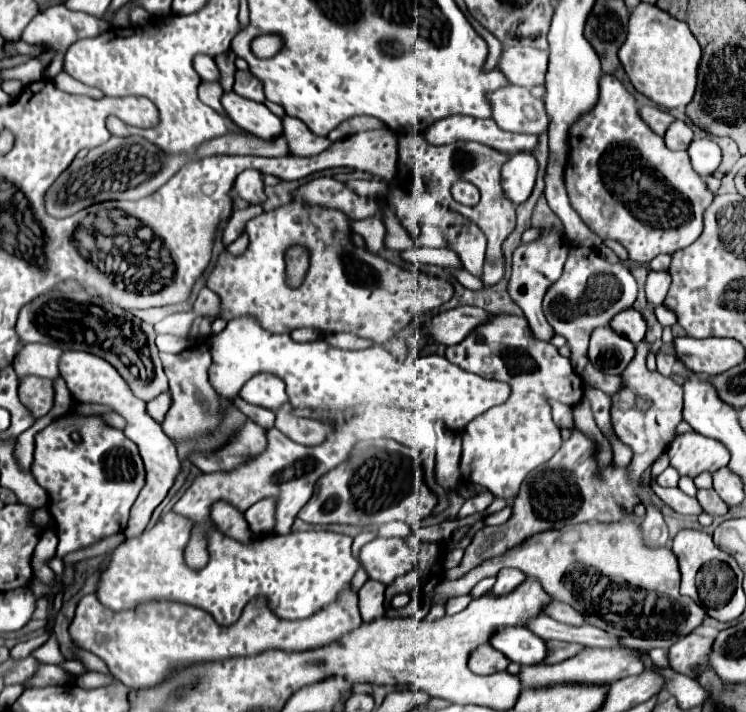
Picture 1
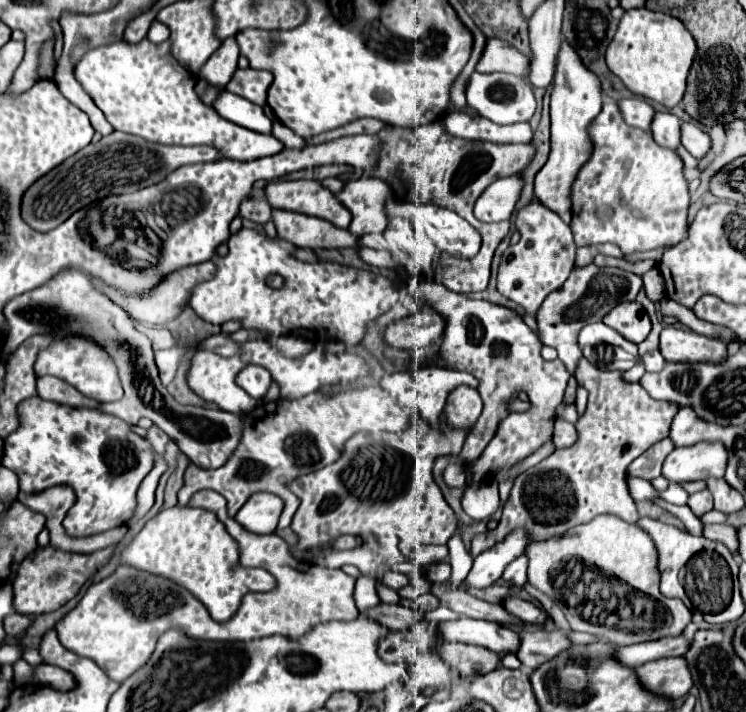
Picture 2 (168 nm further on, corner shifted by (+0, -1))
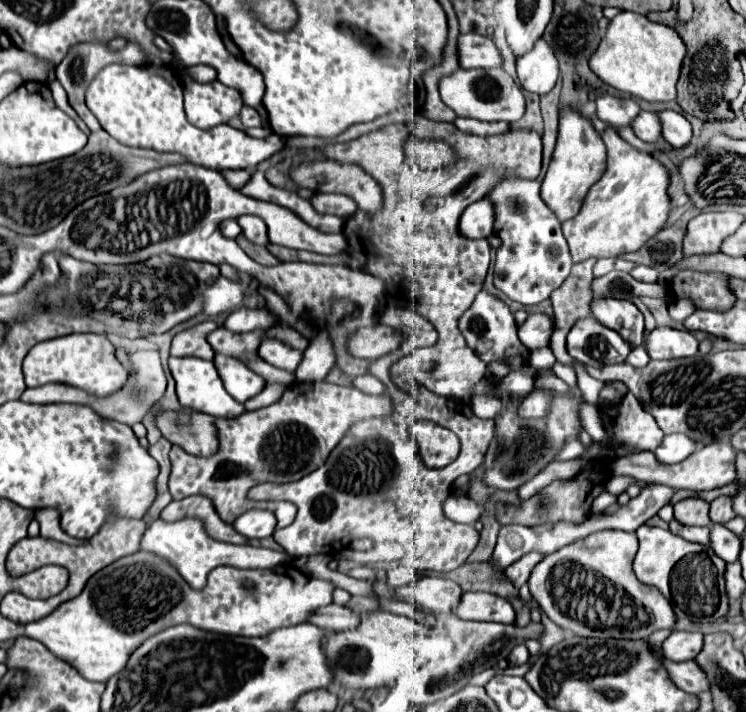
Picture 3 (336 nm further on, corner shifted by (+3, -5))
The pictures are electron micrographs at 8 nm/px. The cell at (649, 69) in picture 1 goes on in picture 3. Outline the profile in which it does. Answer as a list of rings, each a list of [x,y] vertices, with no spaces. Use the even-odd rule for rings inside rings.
[[[619,12],[609,20],[607,34],[593,52],[589,66],[607,84],[621,92],[629,92],[649,102],[675,100],[675,84],[679,80],[681,62],[685,58],[685,44],[679,34],[663,24],[647,20],[643,14]]]

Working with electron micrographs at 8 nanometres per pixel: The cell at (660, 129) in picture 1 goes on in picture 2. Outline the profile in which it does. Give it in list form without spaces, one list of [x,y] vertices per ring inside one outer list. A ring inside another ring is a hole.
[[[628,98],[628,100],[620,100],[618,106],[620,106],[620,112],[622,112],[626,124],[636,126],[640,130],[650,130],[650,124],[656,116],[656,110],[646,100]]]

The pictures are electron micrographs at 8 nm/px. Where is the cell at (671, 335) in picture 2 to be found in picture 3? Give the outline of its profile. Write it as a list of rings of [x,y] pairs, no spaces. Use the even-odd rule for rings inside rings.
[[[657,326],[645,338],[647,352],[653,360],[671,360],[687,358],[697,354],[697,340],[687,330],[675,330],[669,326]]]

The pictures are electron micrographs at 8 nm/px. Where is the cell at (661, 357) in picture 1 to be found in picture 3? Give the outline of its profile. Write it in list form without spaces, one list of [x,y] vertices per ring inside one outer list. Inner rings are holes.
[[[643,346],[631,348],[631,352],[629,352],[629,356],[627,356],[627,362],[629,362],[631,366],[637,366],[637,368],[643,368],[649,360],[651,360],[651,358],[649,358],[649,354],[647,354],[647,350],[645,350]]]

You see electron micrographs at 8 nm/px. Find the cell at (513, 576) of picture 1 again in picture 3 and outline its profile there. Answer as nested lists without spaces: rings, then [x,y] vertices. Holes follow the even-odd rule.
[[[527,552],[527,556],[521,556],[515,564],[511,564],[511,568],[505,568],[505,574],[515,588],[521,588],[521,584],[529,580],[529,574],[535,568],[535,564],[539,564],[543,558],[545,556],[541,552]]]

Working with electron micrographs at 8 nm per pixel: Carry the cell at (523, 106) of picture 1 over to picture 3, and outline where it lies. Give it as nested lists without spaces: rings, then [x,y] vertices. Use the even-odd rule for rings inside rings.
[[[459,68],[459,72],[453,72],[451,76],[443,76],[443,80],[439,80],[439,94],[441,100],[457,116],[465,116],[465,118],[475,118],[485,122],[499,122],[499,120],[515,122],[525,114],[525,98],[521,88],[501,68],[491,68],[491,70]]]

